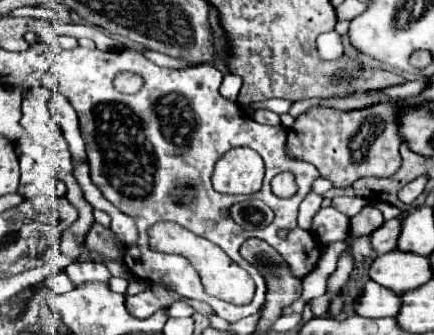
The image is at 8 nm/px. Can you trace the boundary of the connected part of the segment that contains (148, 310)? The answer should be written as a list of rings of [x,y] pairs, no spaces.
[[[147,283],[147,289],[143,293],[137,295],[127,295],[125,297],[125,307],[133,317],[139,319],[147,319],[151,317],[157,309],[161,307],[169,307],[171,303],[183,299],[181,295],[177,295],[175,291],[163,287],[163,285],[155,285],[155,283]]]

